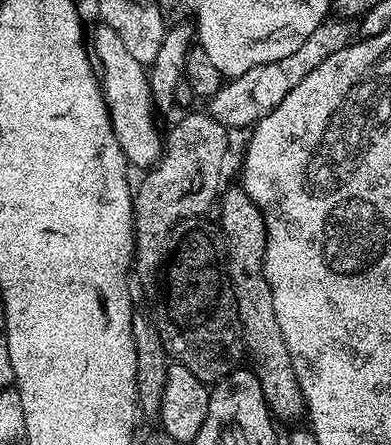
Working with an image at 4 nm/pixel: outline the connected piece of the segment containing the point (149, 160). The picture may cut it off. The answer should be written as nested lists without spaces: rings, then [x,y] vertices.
[[[97,24],[93,34],[91,30],[91,54],[99,67],[101,95],[105,97],[105,103],[109,109],[111,128],[115,132],[115,138],[119,140],[119,148],[123,148],[123,156],[126,162],[133,168],[137,168],[137,166],[152,167],[161,156],[163,134],[162,131],[157,131],[157,122],[153,119],[155,107],[153,97],[150,96],[149,76],[146,67],[141,66],[139,60],[135,60],[128,54],[127,48],[123,45],[123,40],[119,40],[119,36],[115,36],[115,28],[104,24]]]

